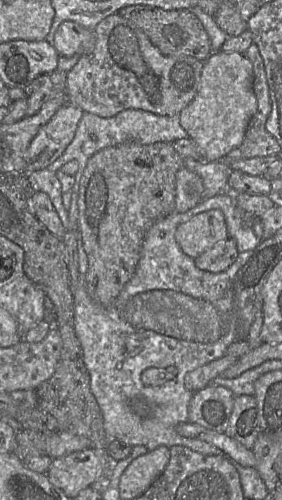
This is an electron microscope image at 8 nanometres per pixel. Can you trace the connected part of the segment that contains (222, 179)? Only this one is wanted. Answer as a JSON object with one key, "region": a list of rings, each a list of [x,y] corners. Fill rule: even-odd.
{"region":[[[186,158],[184,159],[184,166],[199,175],[203,181],[204,184],[204,194],[203,194],[203,200],[194,208],[184,212],[172,212],[168,216],[161,218],[160,220],[156,221],[148,230],[146,237],[144,239],[142,249],[141,249],[141,256],[140,260],[137,264],[136,270],[130,281],[123,287],[118,297],[115,299],[115,301],[110,306],[103,306],[100,303],[93,300],[87,290],[85,285],[79,285],[78,288],[73,289],[73,298],[74,298],[74,328],[76,336],[80,342],[82,352],[83,352],[83,360],[84,364],[89,372],[90,375],[90,387],[91,391],[100,407],[100,410],[102,412],[103,417],[103,426],[105,433],[108,437],[108,439],[117,439],[125,444],[130,445],[131,447],[142,445],[145,446],[148,451],[153,450],[159,446],[166,446],[168,448],[172,446],[184,446],[186,448],[189,448],[190,450],[193,450],[195,452],[201,453],[203,455],[220,455],[223,454],[222,451],[217,448],[216,446],[199,440],[199,439],[193,439],[193,438],[187,438],[184,436],[181,436],[176,431],[176,426],[180,423],[188,422],[188,406],[190,403],[190,400],[193,396],[193,392],[188,390],[185,387],[184,379],[188,372],[195,370],[196,368],[203,366],[213,360],[222,358],[226,355],[228,347],[235,342],[239,338],[239,322],[238,317],[234,308],[234,300],[233,300],[233,281],[236,273],[238,270],[246,263],[246,261],[249,259],[249,257],[252,255],[252,251],[259,245],[261,242],[261,239],[259,239],[255,234],[251,227],[246,227],[243,225],[243,212],[238,206],[236,205],[236,201],[234,198],[234,194],[232,192],[229,192],[228,190],[228,176],[231,172],[230,167],[227,162],[224,160],[220,161],[213,161],[213,162],[207,162],[203,160],[195,160],[193,158]],[[209,210],[220,210],[222,211],[228,236],[235,239],[238,249],[238,257],[235,260],[235,262],[229,266],[226,270],[219,272],[219,273],[212,273],[208,271],[201,270],[196,267],[194,263],[194,259],[187,256],[185,253],[182,252],[179,245],[177,244],[175,240],[175,233],[179,225],[182,223],[185,223],[192,217],[194,217],[197,214],[200,214],[202,212],[206,212]],[[169,366],[173,366],[177,369],[177,374],[175,377],[169,381],[166,381],[162,385],[158,386],[147,386],[144,385],[141,379],[142,373],[148,369],[148,368],[167,368]],[[138,397],[138,398],[144,398],[147,402],[151,404],[151,413],[147,417],[141,417],[134,413],[131,408],[129,407],[129,401],[130,399]]]}

